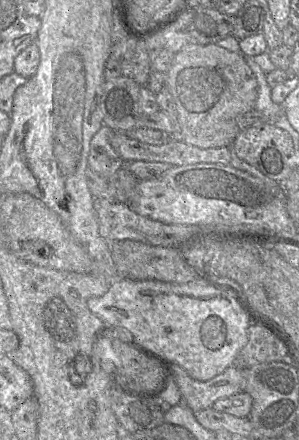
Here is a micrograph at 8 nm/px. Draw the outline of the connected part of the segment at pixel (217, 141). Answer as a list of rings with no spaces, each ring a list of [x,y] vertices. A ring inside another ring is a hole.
[[[191,42],[175,53],[171,68],[166,73],[166,86],[176,106],[180,139],[199,148],[230,147],[241,131],[237,124],[238,115],[254,109],[258,96],[258,83],[245,56],[216,43]]]

